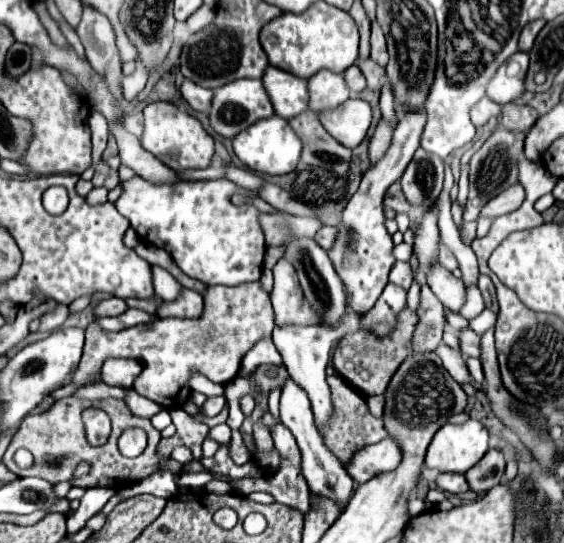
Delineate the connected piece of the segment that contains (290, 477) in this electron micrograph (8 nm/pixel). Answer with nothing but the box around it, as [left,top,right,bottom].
[231,424,309,514]

